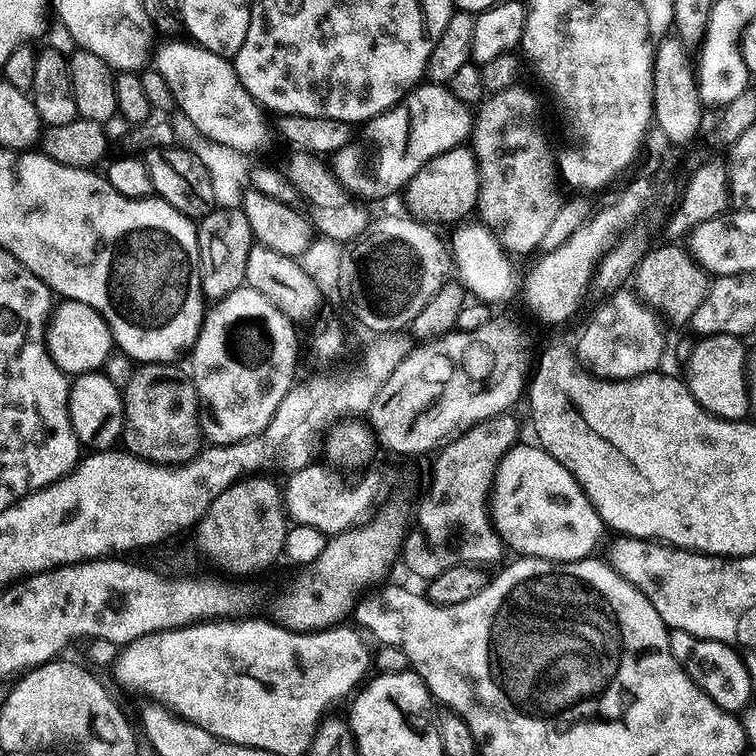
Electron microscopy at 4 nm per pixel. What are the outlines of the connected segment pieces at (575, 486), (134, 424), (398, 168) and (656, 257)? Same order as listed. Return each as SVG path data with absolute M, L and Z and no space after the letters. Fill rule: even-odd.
M517 443L508 451L496 471L493 489L490 493L490 515L501 540L521 557L537 556L543 560L561 560L563 564L571 560L586 560L600 544L606 533L604 519L596 513L596 508L580 483L573 478L570 470L562 466L551 454L535 443Z
M140 364L135 369L129 384L122 389L124 398L124 431L122 444L133 456L147 460L154 465L177 466L195 459L202 448L202 429L200 426L200 412L198 411L198 397L196 387L191 379L184 376L178 369L167 364Z
M425 83L423 86L417 87L408 93L406 97L406 105L408 104L408 133L400 136L400 132L396 127L403 122L404 116L400 110L389 110L379 117L378 124L388 131L388 136L392 139L392 144L384 144L377 150L373 156L368 156L368 148L359 142L353 143L351 146L344 148L341 152L335 153L336 168L334 167L334 175L349 192L363 198L365 201L380 200L383 196L388 196L391 192L396 192L407 185L408 179L415 174L419 168L428 160L433 160L438 154L442 154L447 148L457 147L458 142L464 142L471 137L474 127L474 112L469 105L461 100L457 100L451 91L445 85Z
M666 242L662 248L645 251L634 273L635 291L645 304L657 313L670 316L674 323L687 325L694 310L702 306L710 287L710 276L687 247L676 242ZM682 247L682 248L680 248Z

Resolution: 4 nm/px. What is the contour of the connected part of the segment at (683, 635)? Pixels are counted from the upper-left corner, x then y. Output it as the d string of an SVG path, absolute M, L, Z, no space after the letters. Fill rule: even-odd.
M677 628L668 632L668 645L670 646L670 654L674 654L674 658L680 663L680 667L683 668L686 675L720 709L724 712L740 714L749 707L751 700L748 699L754 692L754 686L750 682L750 674L735 648L722 642L703 640L686 630L678 630Z

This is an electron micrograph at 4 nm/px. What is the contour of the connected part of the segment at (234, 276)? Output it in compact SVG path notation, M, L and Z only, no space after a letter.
M239 207L220 208L208 213L199 221L196 241L200 251L200 289L203 299L215 302L224 299L245 283L246 258L252 249L254 237L246 214Z

